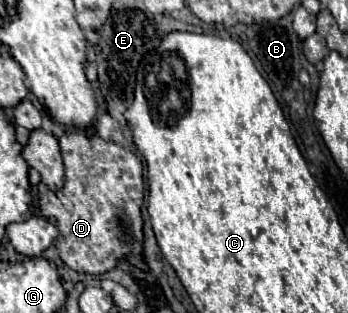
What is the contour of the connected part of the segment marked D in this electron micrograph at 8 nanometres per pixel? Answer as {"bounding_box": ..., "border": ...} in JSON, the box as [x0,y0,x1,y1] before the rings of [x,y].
{"bounding_box":[40,131,144,275],"border":[[[74,131],[68,135],[60,137],[60,147],[62,147],[62,157],[64,157],[64,169],[66,169],[66,179],[64,187],[60,193],[52,193],[46,187],[40,189],[40,211],[42,215],[58,227],[60,239],[56,239],[56,247],[60,251],[62,261],[72,267],[74,271],[80,273],[90,273],[90,275],[100,275],[110,271],[116,261],[124,255],[128,255],[128,261],[140,269],[144,267],[142,261],[142,199],[144,199],[144,177],[142,177],[142,161],[128,149],[104,141],[98,135],[86,137],[82,131]]]}

